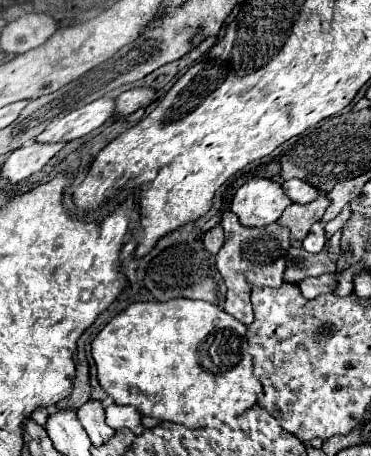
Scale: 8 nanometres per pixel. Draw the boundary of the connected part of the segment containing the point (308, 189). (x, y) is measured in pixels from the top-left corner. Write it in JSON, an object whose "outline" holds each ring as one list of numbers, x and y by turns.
{"outline":[[289,179,283,183,285,193,291,197,293,203,311,203,319,197,319,189,309,185,307,181,301,179]]}

